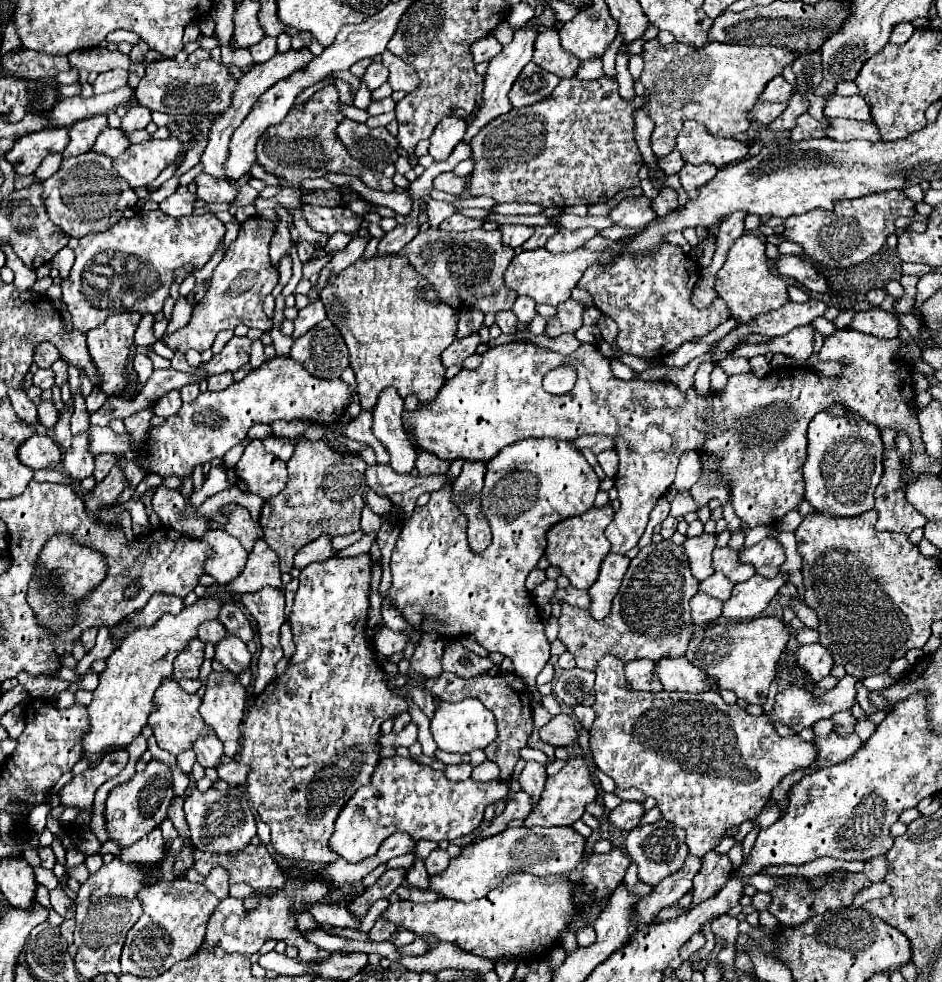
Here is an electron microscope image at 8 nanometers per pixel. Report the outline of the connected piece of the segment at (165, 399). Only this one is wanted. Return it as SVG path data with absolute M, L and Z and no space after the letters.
M169 391L169 393L165 393L161 399L157 399L157 401L153 403L155 415L161 415L161 417L171 417L171 415L175 415L179 409L181 409L179 391Z

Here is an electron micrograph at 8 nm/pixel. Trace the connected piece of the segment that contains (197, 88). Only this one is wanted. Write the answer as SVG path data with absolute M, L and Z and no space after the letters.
M165 59L147 67L145 77L135 87L135 99L139 105L161 111L167 115L191 115L191 113L221 113L231 105L231 93L237 79L231 77L225 65L215 61L201 61L191 65L189 61L177 63L175 59Z

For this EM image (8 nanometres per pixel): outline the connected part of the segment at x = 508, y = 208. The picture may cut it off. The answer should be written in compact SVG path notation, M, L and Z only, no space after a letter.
M499 203L490 209L501 215L537 215L542 213L543 207L537 204Z

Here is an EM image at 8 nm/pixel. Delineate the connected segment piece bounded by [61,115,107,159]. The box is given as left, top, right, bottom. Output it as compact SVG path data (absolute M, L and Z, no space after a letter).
M95 115L95 117L83 119L79 123L73 123L69 127L69 143L67 143L65 151L61 153L63 159L87 153L89 147L91 147L91 143L95 143L97 135L103 129L107 129L107 117L105 115Z

